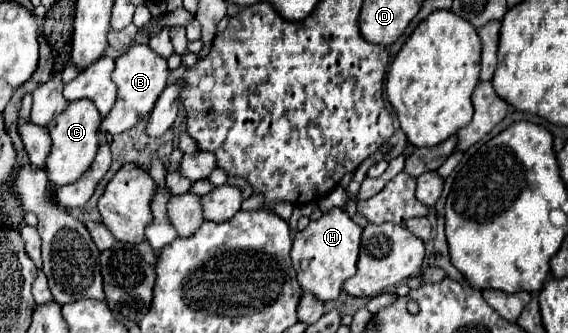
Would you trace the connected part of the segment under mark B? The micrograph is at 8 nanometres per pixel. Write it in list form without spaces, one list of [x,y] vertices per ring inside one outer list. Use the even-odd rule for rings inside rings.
[[[133,44],[127,52],[117,56],[115,70],[111,76],[117,86],[117,100],[115,100],[111,112],[101,120],[99,132],[121,134],[121,132],[133,128],[139,120],[145,120],[151,114],[159,94],[165,90],[167,76],[169,76],[167,60],[161,58],[159,54],[155,54],[147,44]]]

